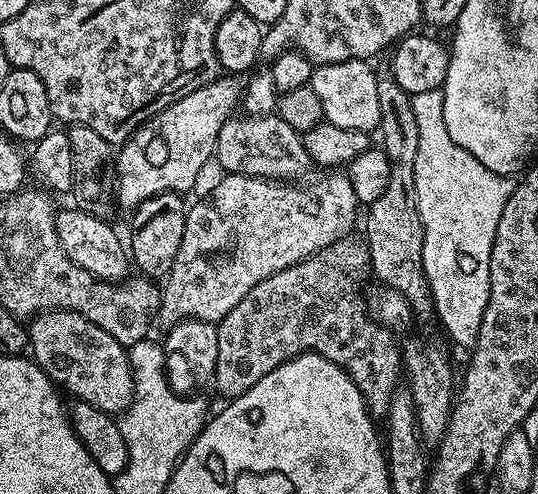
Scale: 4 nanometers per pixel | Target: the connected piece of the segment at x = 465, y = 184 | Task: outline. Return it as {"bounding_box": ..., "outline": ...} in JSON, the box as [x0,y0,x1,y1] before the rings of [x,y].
{"bounding_box":[410,88,515,350],"outline":[[[441,88],[436,90],[424,90],[424,94],[416,94],[410,97],[412,102],[412,114],[416,114],[416,134],[418,135],[418,145],[416,146],[416,162],[414,163],[414,177],[416,178],[416,194],[418,195],[418,209],[420,210],[420,222],[424,226],[424,254],[422,255],[422,265],[424,274],[428,278],[430,287],[430,297],[434,299],[434,310],[437,323],[442,323],[442,328],[458,344],[463,344],[466,350],[473,349],[476,338],[480,334],[480,322],[484,318],[484,310],[488,306],[488,294],[490,293],[490,255],[492,254],[492,242],[496,238],[496,226],[500,222],[500,214],[504,214],[504,206],[508,198],[512,198],[515,181],[509,176],[501,176],[488,166],[484,166],[464,146],[456,146],[452,142],[452,134],[448,134],[448,126],[444,126],[444,94]]]}

